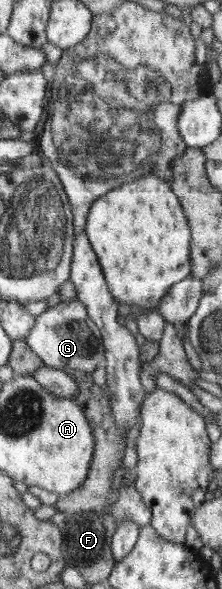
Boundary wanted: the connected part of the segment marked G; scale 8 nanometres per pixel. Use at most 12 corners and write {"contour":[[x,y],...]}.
{"contour":[[78,299],[41,313],[26,341],[48,367],[106,364],[102,331]]}

